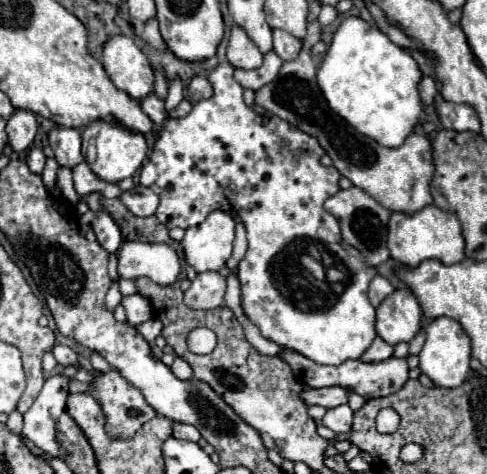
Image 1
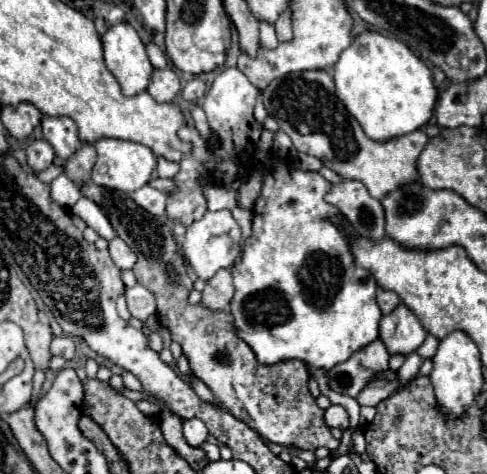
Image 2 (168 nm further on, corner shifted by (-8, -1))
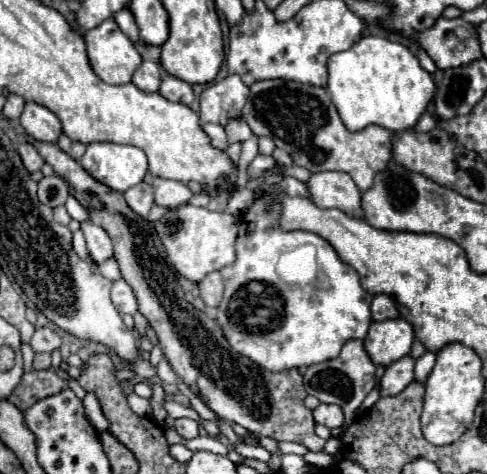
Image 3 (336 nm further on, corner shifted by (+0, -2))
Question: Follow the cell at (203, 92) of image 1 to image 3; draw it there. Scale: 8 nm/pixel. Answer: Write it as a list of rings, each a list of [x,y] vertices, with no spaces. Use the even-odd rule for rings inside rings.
[[[166,75],[162,79],[160,95],[164,95],[168,101],[176,101],[176,103],[184,103],[184,105],[190,105],[194,101],[192,85],[178,77],[172,77],[172,75]]]

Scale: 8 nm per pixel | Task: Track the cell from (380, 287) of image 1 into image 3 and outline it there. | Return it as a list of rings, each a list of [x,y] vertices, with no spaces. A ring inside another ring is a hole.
[[[386,293],[374,295],[372,305],[370,305],[370,311],[372,311],[372,319],[374,319],[374,321],[386,321],[386,319],[398,317],[396,303],[394,303],[394,299],[392,299],[390,295],[386,295]]]

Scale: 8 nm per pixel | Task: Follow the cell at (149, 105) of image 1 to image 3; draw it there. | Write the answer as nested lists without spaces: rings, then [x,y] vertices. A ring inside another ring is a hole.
[[[144,61],[134,73],[132,83],[144,93],[156,93],[160,89],[160,77],[162,77],[160,65],[154,61]]]

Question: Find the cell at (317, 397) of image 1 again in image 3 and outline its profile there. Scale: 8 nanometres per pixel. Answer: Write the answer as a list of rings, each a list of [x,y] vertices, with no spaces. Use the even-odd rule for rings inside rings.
[[[406,355],[404,359],[398,359],[386,367],[380,379],[380,395],[382,397],[398,395],[412,381],[414,381],[414,359]]]

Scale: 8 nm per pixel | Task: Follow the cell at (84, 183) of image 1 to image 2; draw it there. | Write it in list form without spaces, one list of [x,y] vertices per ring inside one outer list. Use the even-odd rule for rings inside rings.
[[[84,144],[82,148],[78,148],[68,160],[66,160],[66,174],[68,178],[72,178],[78,186],[90,180],[90,170],[92,170],[92,162],[96,160],[96,150],[92,144]]]

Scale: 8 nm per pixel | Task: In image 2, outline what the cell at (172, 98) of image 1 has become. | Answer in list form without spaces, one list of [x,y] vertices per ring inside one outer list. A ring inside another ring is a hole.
[[[158,158],[158,176],[160,178],[174,178],[180,170],[180,164],[176,162],[168,162],[164,158]]]

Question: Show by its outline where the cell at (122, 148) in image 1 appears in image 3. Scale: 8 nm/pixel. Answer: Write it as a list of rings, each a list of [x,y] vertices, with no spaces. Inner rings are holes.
[[[90,143],[80,165],[100,183],[114,191],[128,191],[144,181],[148,161],[142,149],[118,143]]]

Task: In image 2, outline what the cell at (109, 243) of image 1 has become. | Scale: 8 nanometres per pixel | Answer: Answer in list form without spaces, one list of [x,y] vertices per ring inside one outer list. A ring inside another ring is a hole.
[[[82,196],[82,198],[76,202],[76,206],[72,208],[72,212],[74,212],[76,216],[80,216],[90,228],[94,228],[102,238],[112,240],[112,238],[116,236],[116,232],[114,232],[114,228],[110,226],[108,218],[102,214],[102,210],[100,210],[92,200],[88,200],[88,198]]]

